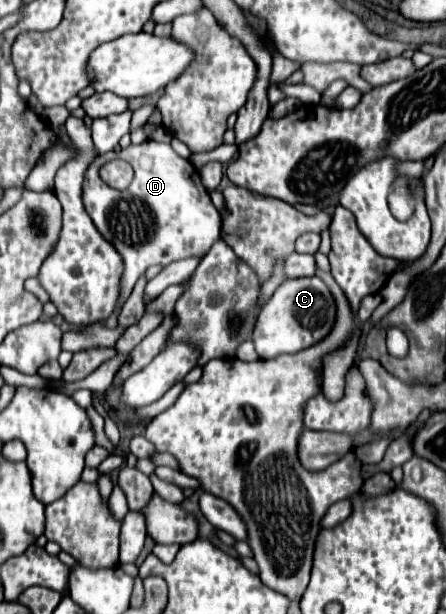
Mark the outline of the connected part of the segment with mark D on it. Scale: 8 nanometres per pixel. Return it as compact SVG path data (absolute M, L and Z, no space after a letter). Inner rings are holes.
M150 139L142 145L130 145L120 151L96 155L90 163L90 169L86 169L82 203L96 229L118 249L126 265L119 306L110 319L102 321L110 327L118 323L120 310L132 293L134 283L150 265L158 263L166 267L178 259L206 255L212 243L220 237L220 213L204 189L198 171L188 159L176 155L170 143L158 143ZM114 157L124 159L134 167L134 179L124 191L108 187L98 175L98 169Z

